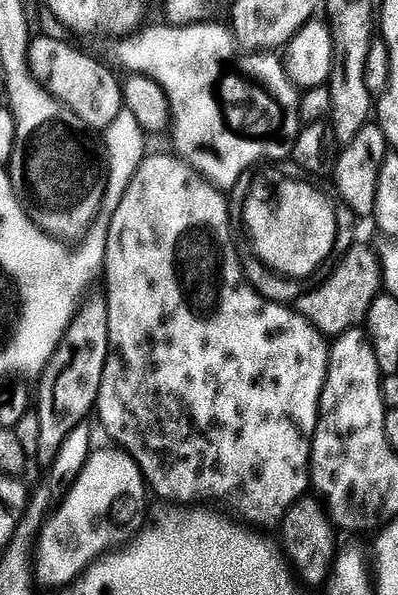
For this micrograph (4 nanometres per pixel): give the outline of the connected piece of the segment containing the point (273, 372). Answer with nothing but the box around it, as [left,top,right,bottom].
[94,153,330,530]

